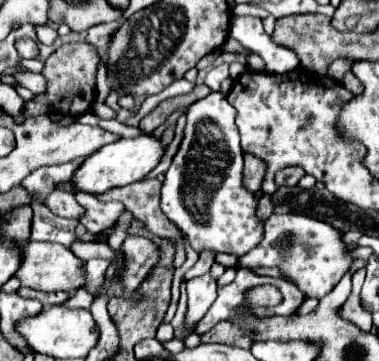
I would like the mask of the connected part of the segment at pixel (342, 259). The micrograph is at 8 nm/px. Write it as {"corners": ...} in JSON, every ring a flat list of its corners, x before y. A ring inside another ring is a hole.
{"corners":[[273,214,265,222,265,238,259,246,239,258,241,266,275,266,285,272,297,288,309,298,327,296,351,266,347,256,347,244,341,240,341,232,315,218,299,214]]}

